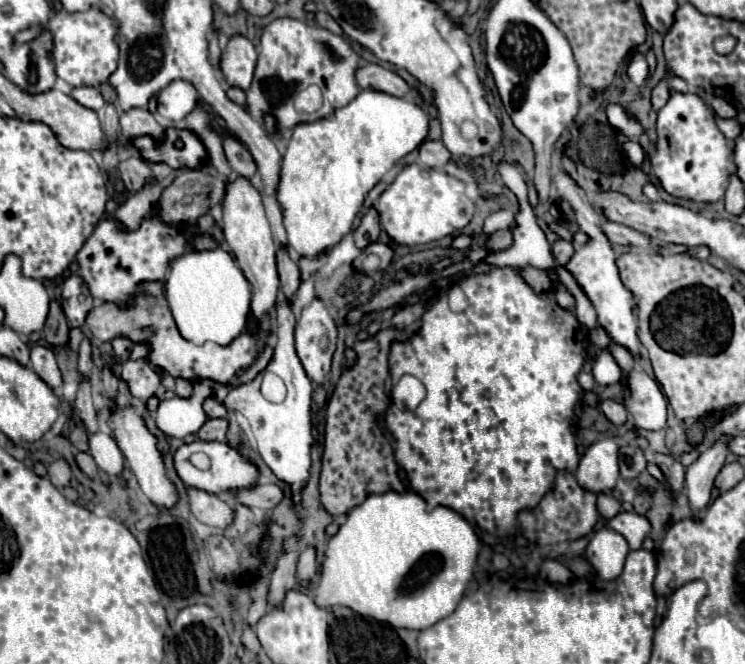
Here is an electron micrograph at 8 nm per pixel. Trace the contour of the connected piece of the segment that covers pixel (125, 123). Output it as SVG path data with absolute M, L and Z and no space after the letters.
M128 109L120 115L120 127L122 127L122 139L128 143L132 137L140 135L152 135L154 139L162 139L164 129L156 123L152 113L148 109Z

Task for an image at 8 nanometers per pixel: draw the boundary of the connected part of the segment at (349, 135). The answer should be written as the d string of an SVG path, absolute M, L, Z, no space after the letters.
M364 89L346 107L336 109L334 119L318 119L316 123L300 123L294 127L286 153L282 155L280 183L276 201L282 209L282 223L288 235L288 247L300 257L318 257L332 251L350 231L354 219L364 207L370 189L390 171L396 161L414 151L428 135L428 113L406 99L388 97L380 91Z

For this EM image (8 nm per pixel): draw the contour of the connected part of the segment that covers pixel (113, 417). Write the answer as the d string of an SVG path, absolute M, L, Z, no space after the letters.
M128 407L126 411L112 411L108 417L108 427L112 429L112 437L118 441L118 447L122 449L126 463L130 463L140 489L144 491L144 495L156 503L158 507L172 507L172 503L176 503L176 487L172 485L172 481L166 477L166 469L164 469L164 461L162 455L158 451L158 441L156 437L146 429L144 419L136 413L134 407Z

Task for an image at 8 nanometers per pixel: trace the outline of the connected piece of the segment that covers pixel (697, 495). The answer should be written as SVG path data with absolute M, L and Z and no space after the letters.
M728 439L714 443L708 449L702 449L702 455L686 471L686 493L694 517L706 511L714 487L714 479L724 465L728 455Z

